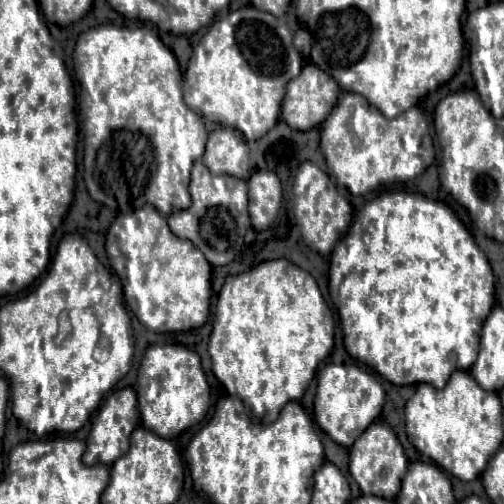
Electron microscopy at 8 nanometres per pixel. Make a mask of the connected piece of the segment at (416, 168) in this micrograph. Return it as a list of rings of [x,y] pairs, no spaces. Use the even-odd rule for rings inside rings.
[[[342,91],[336,107],[322,122],[320,148],[336,182],[360,196],[388,182],[406,182],[422,174],[434,160],[430,126],[420,108],[410,108],[388,120],[362,96]]]

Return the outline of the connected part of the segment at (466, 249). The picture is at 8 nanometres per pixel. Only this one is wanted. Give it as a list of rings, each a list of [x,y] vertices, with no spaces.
[[[403,191],[380,194],[359,211],[348,234],[336,244],[334,252],[331,254],[329,293],[332,303],[338,308],[338,314],[340,314],[344,346],[346,346],[348,354],[358,358],[360,362],[368,364],[380,376],[384,376],[386,380],[390,380],[392,384],[398,386],[426,383],[432,384],[434,388],[442,388],[442,386],[446,386],[446,382],[454,370],[468,370],[474,364],[474,358],[478,356],[482,324],[488,318],[495,303],[494,274],[488,264],[488,258],[476,246],[472,234],[464,228],[464,224],[456,218],[456,214],[443,202],[424,198],[422,194],[410,194],[410,192]]]

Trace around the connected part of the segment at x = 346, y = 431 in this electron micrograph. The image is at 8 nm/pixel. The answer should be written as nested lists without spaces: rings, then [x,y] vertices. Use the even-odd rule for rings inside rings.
[[[326,364],[318,372],[314,418],[318,426],[336,444],[352,448],[352,444],[366,430],[366,426],[370,426],[370,422],[376,422],[380,418],[382,406],[384,406],[384,388],[372,374],[360,370],[356,364]]]

